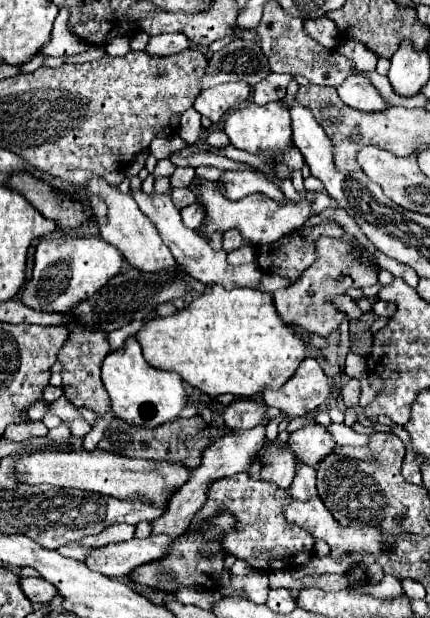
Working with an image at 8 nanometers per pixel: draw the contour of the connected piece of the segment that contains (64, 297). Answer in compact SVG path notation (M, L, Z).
M43 237L35 249L33 277L21 293L21 303L43 313L69 313L75 305L97 293L121 271L123 255L117 247L95 237Z

